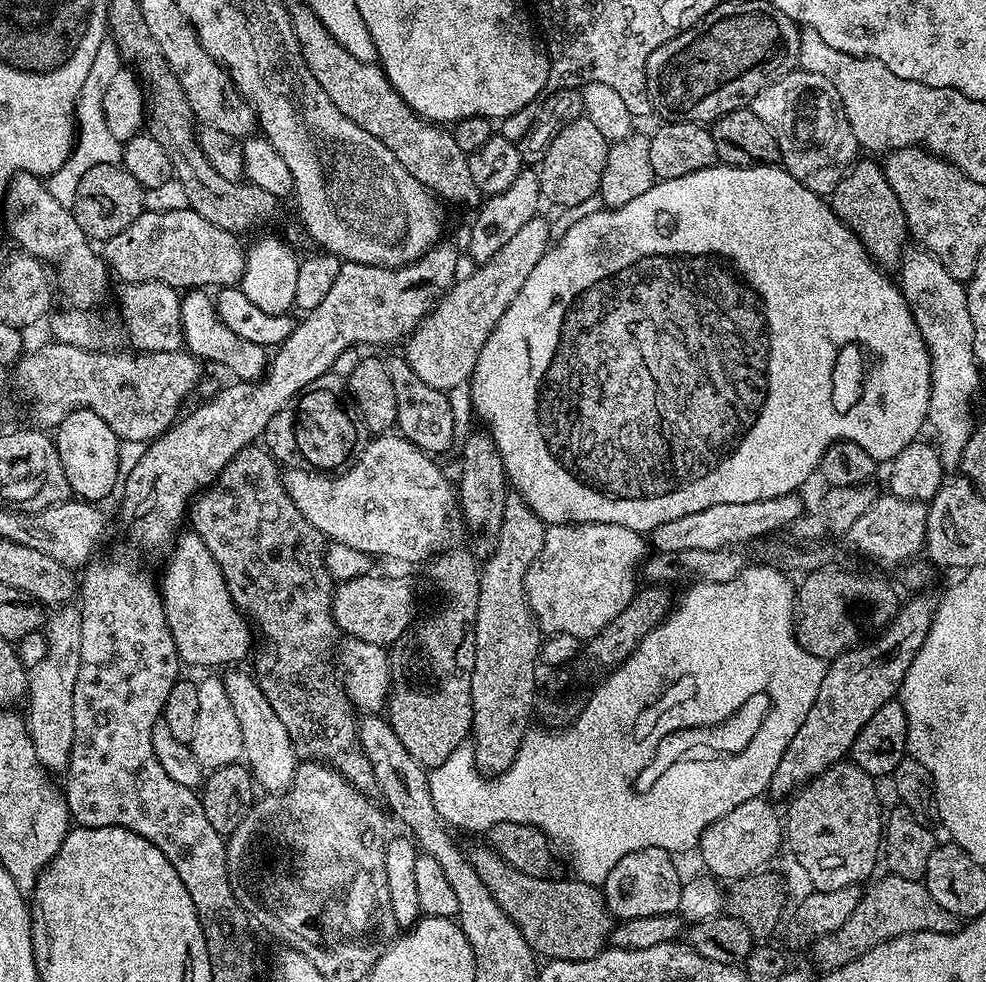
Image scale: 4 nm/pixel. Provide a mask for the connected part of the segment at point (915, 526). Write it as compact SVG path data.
M891 494L877 495L876 500L854 522L848 532L847 543L850 542L864 556L877 560L880 564L903 565L921 555L924 547L924 523L928 518L928 504L918 500L902 500Z

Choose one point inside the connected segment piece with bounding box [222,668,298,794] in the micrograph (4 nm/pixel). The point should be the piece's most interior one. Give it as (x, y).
(269, 753)

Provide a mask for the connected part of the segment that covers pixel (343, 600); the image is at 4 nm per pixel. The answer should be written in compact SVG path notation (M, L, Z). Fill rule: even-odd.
M376 575L337 583L332 594L332 617L345 637L392 646L395 640L403 638L404 631L408 627L409 631L417 619L416 588L404 576Z

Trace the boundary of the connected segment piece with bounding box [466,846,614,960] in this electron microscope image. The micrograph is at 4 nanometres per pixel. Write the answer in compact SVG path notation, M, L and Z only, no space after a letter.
M487 846L467 849L466 858L474 866L474 870L478 870L478 878L482 878L486 890L490 890L498 906L502 906L505 914L515 922L522 938L526 938L537 957L548 960L589 960L604 951L612 935L614 917L608 911L604 893L597 885L575 878L548 880L544 876L531 876L499 859L496 852Z

